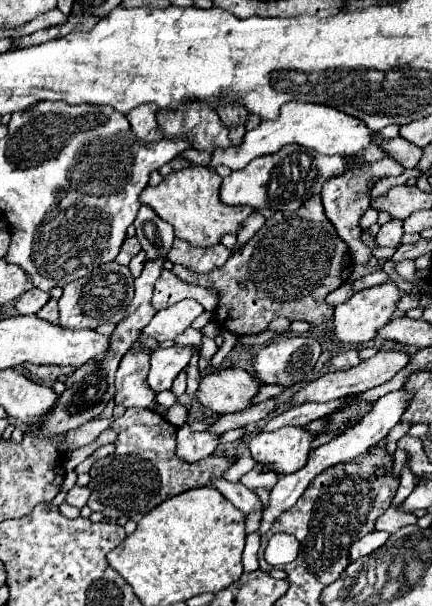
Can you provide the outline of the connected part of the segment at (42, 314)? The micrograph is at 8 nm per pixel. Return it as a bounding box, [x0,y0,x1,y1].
[37,299,59,323]

